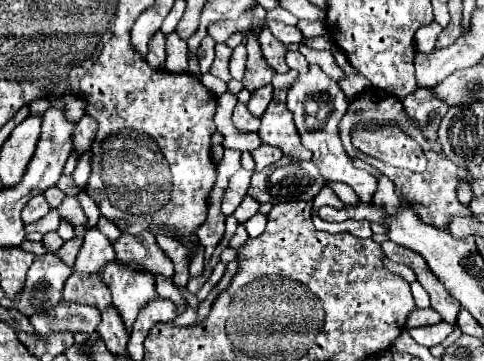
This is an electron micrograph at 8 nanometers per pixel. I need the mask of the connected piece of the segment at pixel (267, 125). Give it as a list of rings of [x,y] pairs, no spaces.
[[[275,74],[273,78],[273,88],[275,96],[261,116],[261,128],[259,128],[259,138],[263,144],[277,146],[285,156],[291,156],[295,160],[311,160],[311,152],[303,148],[299,132],[293,124],[293,116],[289,116],[289,110],[285,108],[285,96],[287,96],[287,86],[285,84],[287,74]]]

